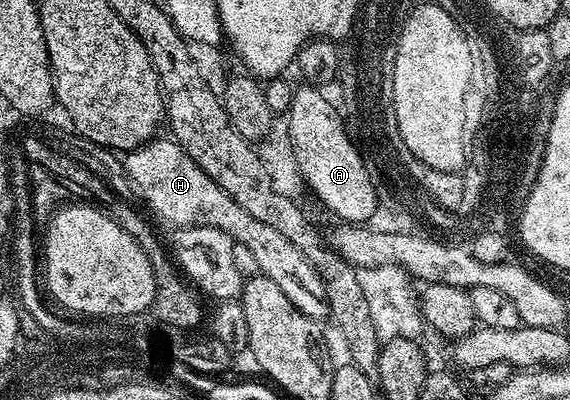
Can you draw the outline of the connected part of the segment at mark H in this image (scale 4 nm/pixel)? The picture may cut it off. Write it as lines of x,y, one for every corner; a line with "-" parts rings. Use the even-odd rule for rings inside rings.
155,137
148,143
129,152
126,159
126,175
130,178
132,186
138,190
140,198
146,202
145,210
151,216
163,219
166,223
171,223
171,228
179,227
211,227
212,229
224,229
228,237
232,237
235,243
244,245
247,249
252,249
252,254
256,256
256,265
261,275
276,281
280,285
282,292
304,313
309,319
315,321
324,320
329,316
330,306
324,293
324,285
320,285
320,277
312,265
308,265
308,260
304,258
304,253
284,237
284,233
279,233
272,229
272,225
264,225
264,221
256,221
248,209
240,209
192,157
173,138

